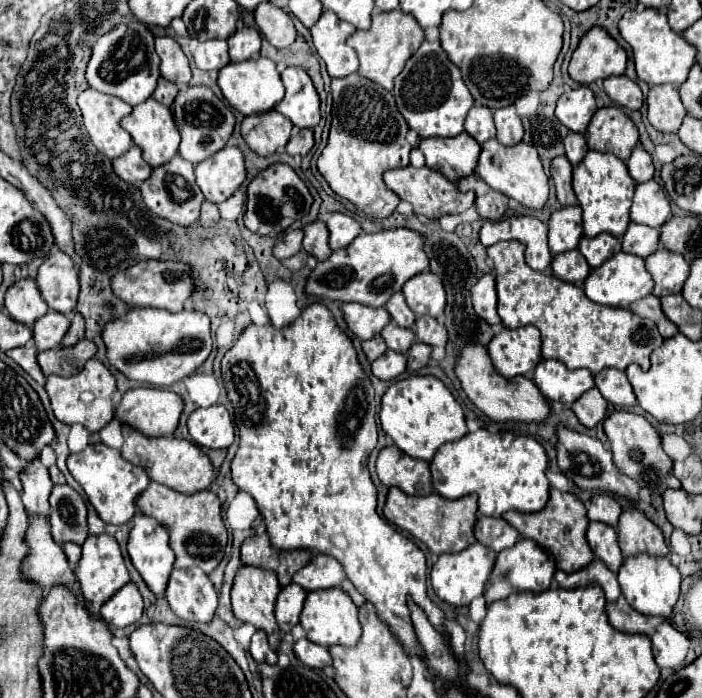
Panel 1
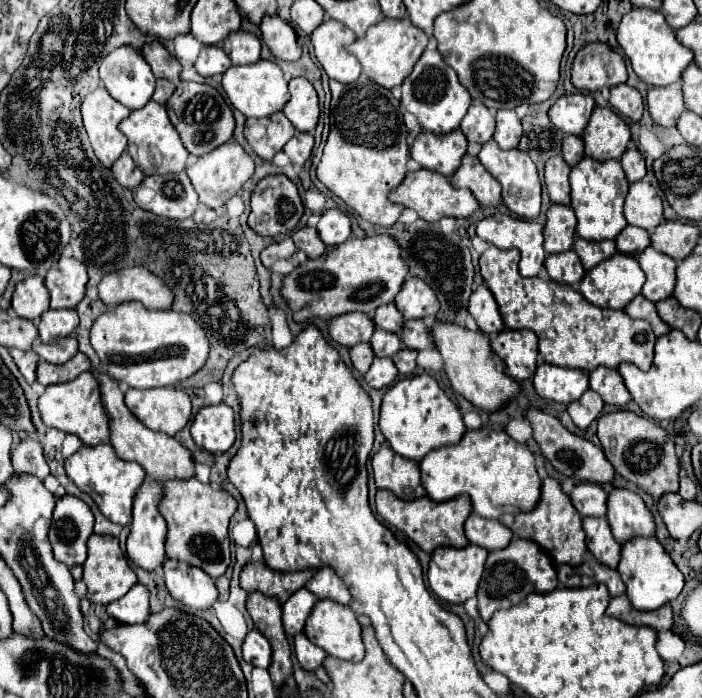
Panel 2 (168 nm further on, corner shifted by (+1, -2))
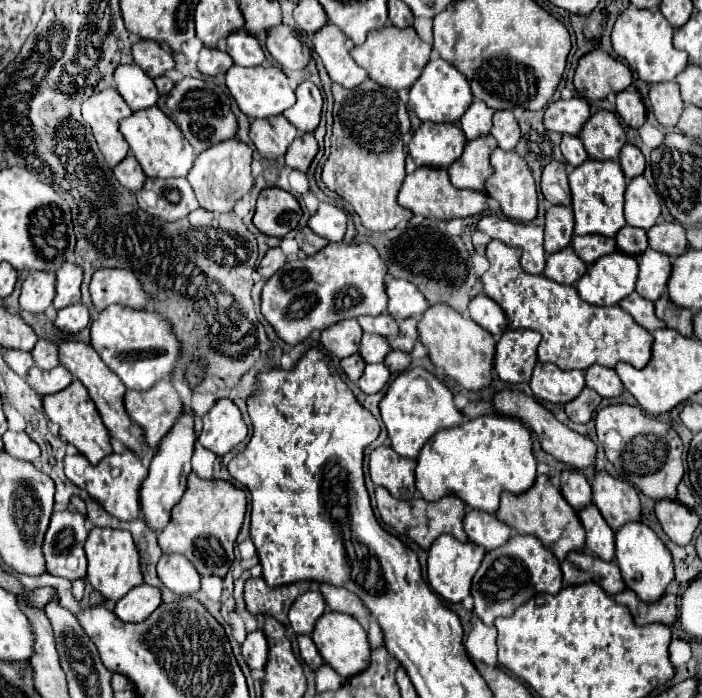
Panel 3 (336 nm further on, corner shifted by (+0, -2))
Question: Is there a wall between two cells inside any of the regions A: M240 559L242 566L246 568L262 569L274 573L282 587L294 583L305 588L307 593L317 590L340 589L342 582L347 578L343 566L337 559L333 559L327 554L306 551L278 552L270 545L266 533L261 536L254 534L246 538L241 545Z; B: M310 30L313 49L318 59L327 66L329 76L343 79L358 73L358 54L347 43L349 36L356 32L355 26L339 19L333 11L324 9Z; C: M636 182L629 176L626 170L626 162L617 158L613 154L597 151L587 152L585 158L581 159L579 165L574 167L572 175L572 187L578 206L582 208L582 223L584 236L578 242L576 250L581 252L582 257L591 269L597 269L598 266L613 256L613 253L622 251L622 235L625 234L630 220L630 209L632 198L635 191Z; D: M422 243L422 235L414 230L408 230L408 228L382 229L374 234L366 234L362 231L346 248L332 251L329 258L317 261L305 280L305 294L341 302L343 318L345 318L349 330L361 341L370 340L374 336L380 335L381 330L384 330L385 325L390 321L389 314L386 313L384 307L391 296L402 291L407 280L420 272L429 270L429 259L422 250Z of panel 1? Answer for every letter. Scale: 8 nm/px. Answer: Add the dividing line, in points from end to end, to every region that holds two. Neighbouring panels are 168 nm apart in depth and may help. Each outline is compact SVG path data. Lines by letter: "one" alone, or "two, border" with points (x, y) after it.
A: two, border (315, 554), (292, 578), (292, 582)
B: one
C: two, border (584, 236), (592, 237), (604, 231), (612, 233), (621, 239)
D: two, border (342, 303), (360, 302), (371, 307), (383, 307)

